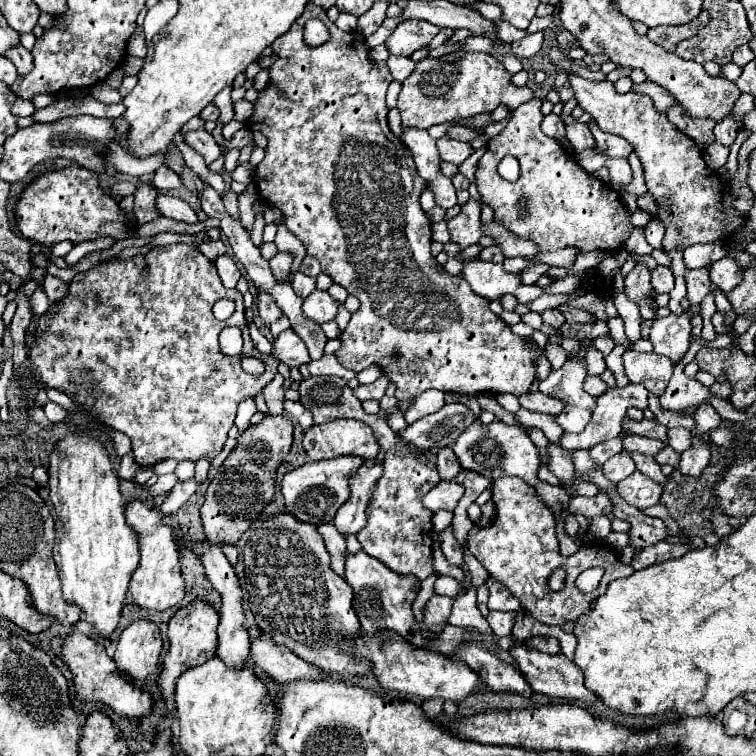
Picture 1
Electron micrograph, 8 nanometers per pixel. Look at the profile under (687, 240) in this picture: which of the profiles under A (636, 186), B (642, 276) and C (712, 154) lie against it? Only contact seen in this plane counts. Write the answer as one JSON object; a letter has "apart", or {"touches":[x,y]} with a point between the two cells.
{"A":{"touches":[641,169]},"B":"apart","C":{"touches":[705,162]}}

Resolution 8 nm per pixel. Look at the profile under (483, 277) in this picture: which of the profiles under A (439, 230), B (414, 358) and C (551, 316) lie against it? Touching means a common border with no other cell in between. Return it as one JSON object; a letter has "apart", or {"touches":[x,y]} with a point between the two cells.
{"A":"apart","B":{"touches":[472,289]},"C":"apart"}

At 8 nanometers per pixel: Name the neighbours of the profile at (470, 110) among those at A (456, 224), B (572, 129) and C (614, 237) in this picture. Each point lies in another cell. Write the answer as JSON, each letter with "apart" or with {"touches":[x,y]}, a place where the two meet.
{"A":"apart","B":"apart","C":{"touches":[522,103]}}

